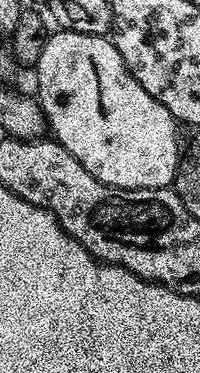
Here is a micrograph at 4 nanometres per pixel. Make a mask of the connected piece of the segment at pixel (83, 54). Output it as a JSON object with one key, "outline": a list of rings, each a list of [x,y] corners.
{"outline":[[[57,30],[54,33],[54,36],[52,33],[46,39],[43,46],[43,54],[39,54],[39,62],[35,66],[35,72],[37,72],[35,99],[41,105],[41,112],[45,115],[45,123],[52,139],[61,144],[63,150],[67,150],[67,154],[71,154],[71,158],[78,160],[79,166],[83,166],[83,170],[87,170],[92,176],[99,178],[99,182],[103,182],[108,188],[170,187],[177,178],[177,166],[179,163],[177,128],[179,129],[179,124],[169,113],[167,106],[163,106],[155,98],[151,98],[151,94],[147,94],[147,90],[143,90],[143,86],[139,86],[139,82],[127,70],[119,50],[113,45],[112,39],[109,36],[92,36],[91,34],[79,34],[78,32],[66,32],[64,30]]]}

